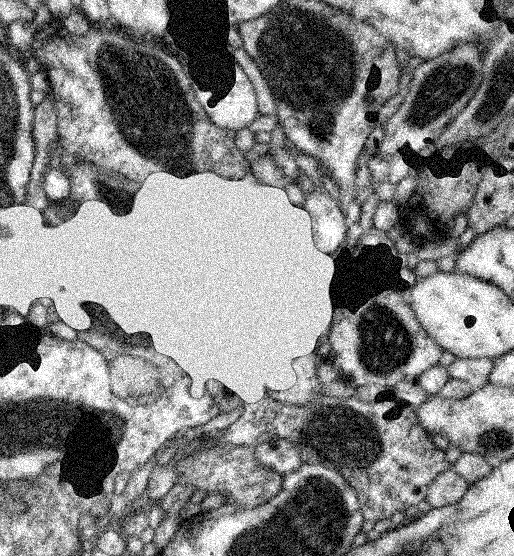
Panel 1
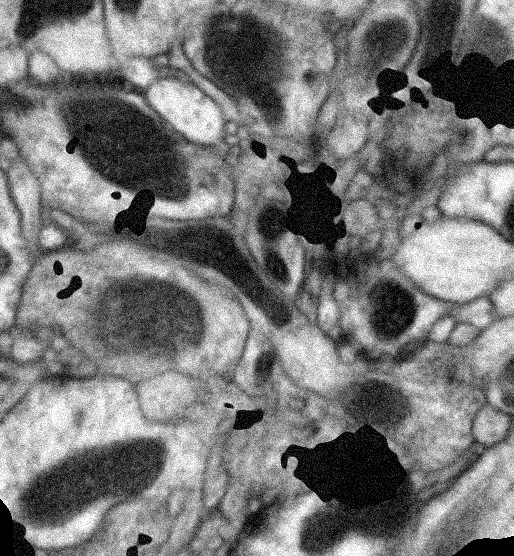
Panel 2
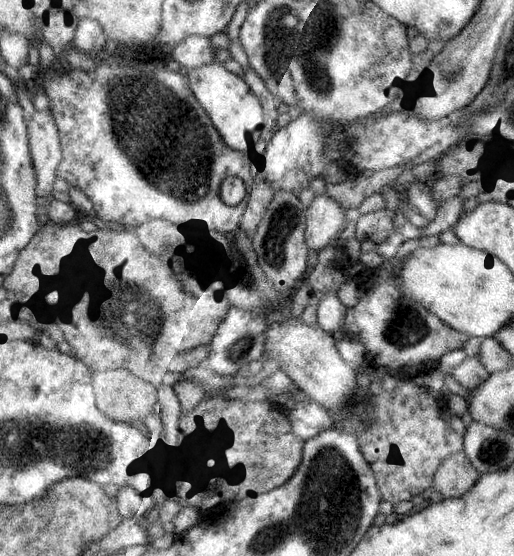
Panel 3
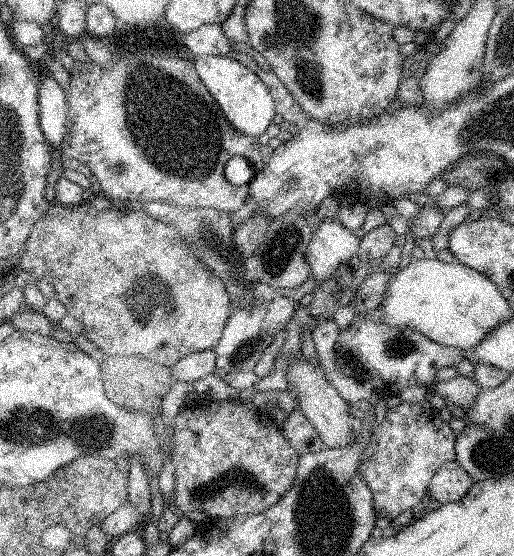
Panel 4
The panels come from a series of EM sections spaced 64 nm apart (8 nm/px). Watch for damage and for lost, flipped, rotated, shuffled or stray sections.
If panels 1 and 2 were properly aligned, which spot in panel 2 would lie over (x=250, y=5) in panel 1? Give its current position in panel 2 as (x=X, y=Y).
(x=189, y=26)

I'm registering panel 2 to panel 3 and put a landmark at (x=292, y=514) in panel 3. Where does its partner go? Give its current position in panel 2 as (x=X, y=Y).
(x=340, y=508)

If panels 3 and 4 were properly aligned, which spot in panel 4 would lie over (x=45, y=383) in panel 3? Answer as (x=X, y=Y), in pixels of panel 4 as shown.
(x=54, y=372)

